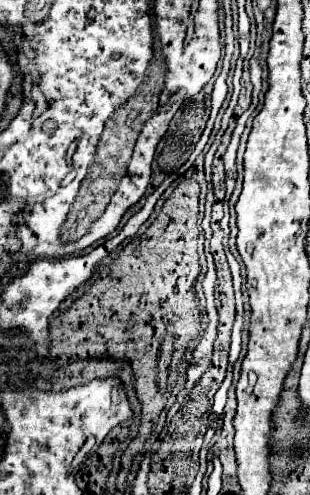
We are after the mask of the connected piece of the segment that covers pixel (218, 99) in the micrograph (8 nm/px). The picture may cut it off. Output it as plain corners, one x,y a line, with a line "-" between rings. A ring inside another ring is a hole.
226,57
224,71
222,71
222,75
216,79
216,83
214,83
214,91
212,91
212,117
220,111
220,105
222,105
222,101
226,99
226,93
228,93
228,87
226,87
226,75
228,75
228,69
230,69
230,65
228,65
228,57

